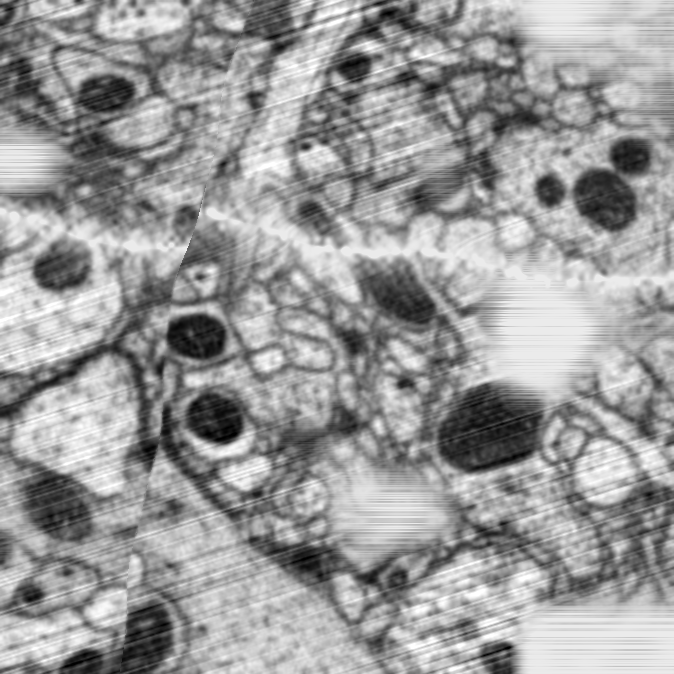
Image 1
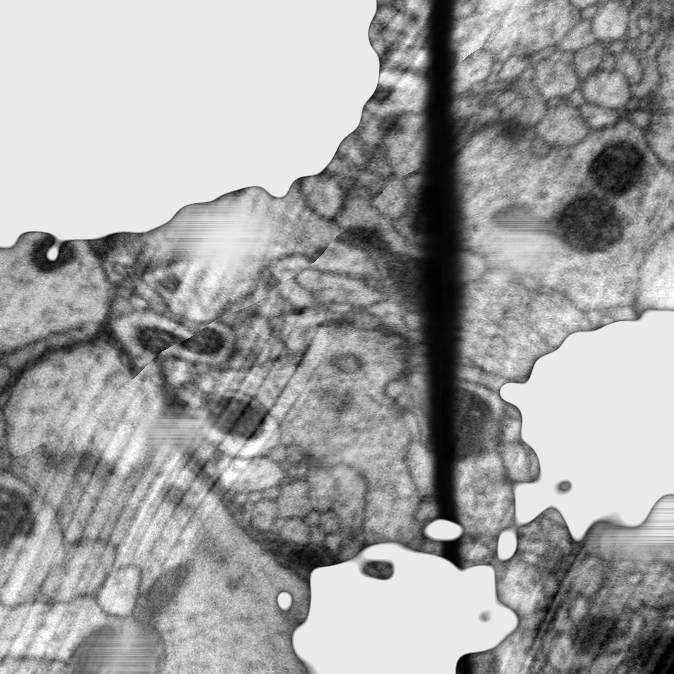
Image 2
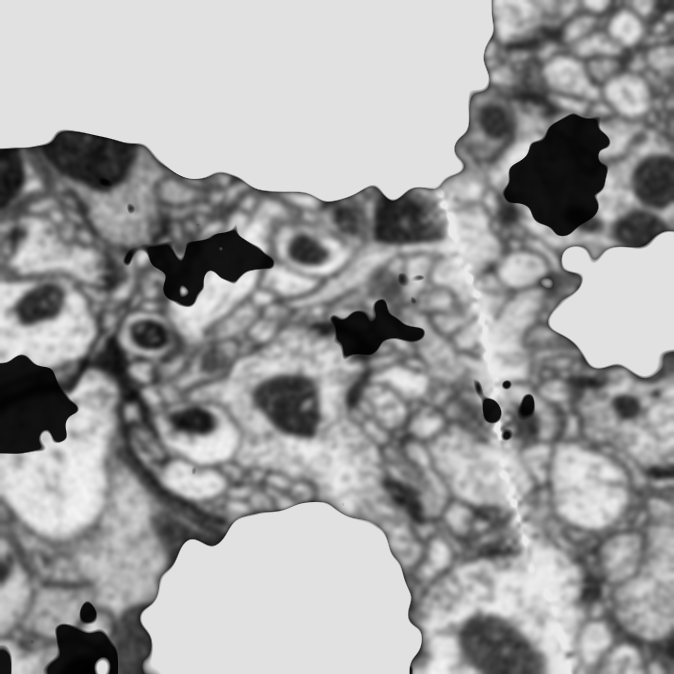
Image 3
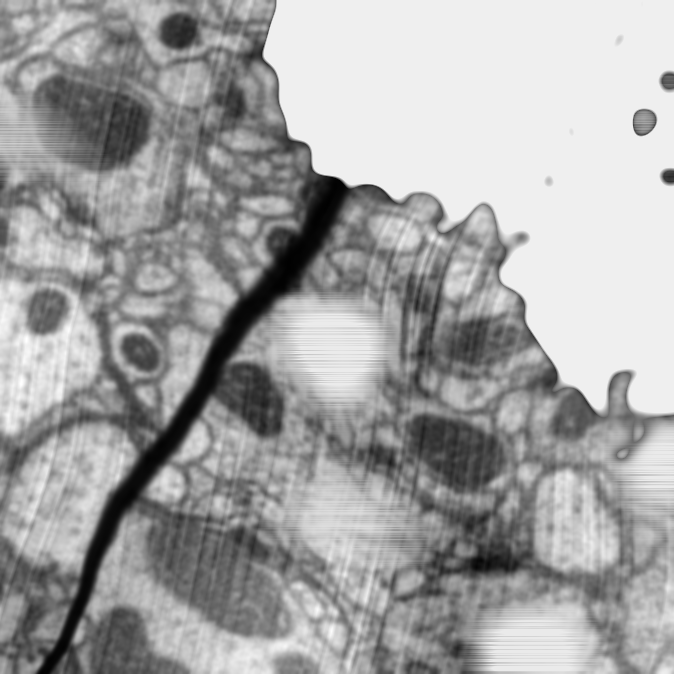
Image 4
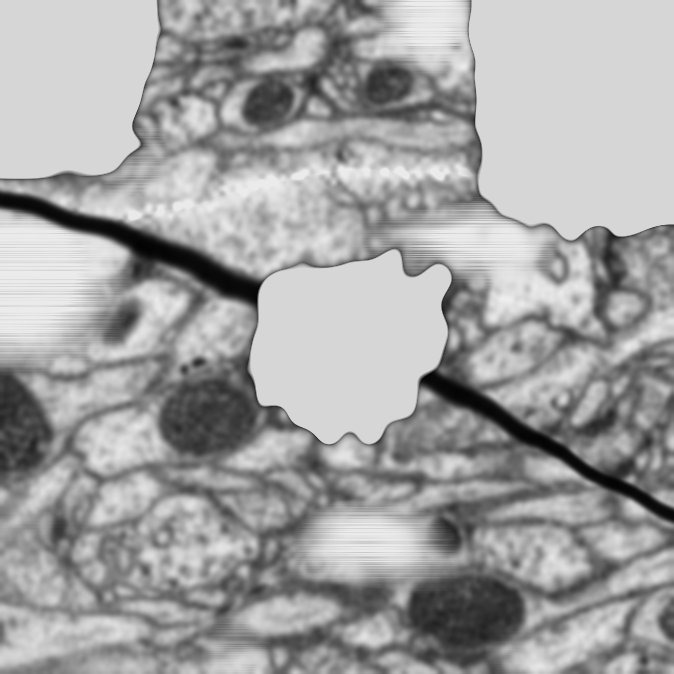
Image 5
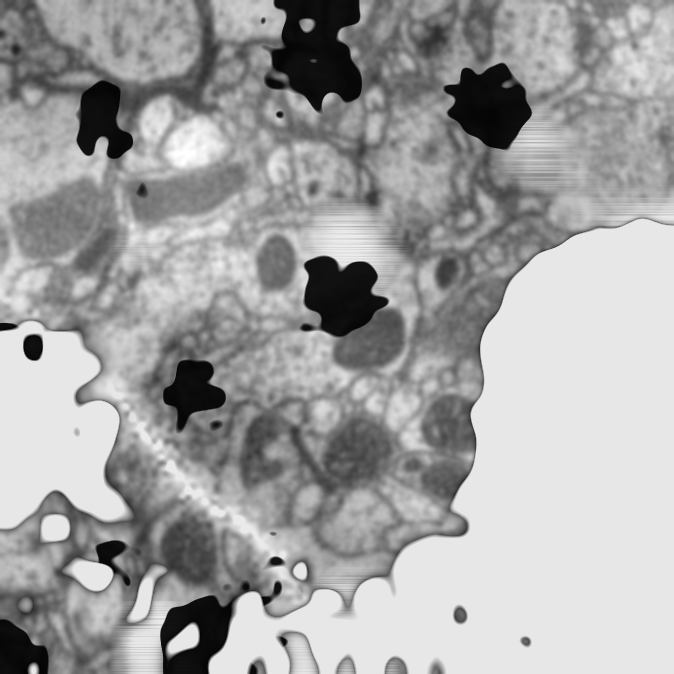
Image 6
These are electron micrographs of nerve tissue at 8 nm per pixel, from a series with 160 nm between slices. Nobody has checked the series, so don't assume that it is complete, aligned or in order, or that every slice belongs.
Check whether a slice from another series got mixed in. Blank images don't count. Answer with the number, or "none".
5

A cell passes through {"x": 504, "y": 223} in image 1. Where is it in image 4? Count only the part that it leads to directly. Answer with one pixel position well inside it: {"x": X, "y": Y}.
{"x": 460, "y": 278}

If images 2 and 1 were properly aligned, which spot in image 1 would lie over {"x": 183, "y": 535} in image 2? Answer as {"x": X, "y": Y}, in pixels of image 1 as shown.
{"x": 177, "y": 536}

